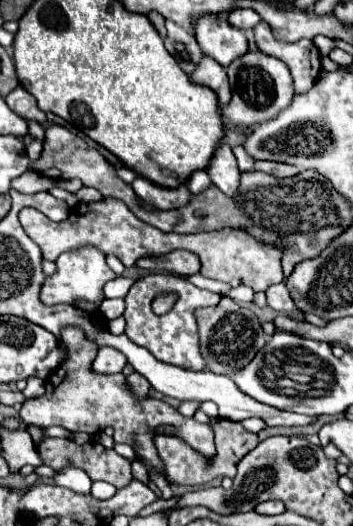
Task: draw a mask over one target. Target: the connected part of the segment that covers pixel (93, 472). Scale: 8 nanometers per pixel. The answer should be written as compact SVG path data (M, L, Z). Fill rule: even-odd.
M69 438L57 440L57 446L53 448L45 440L35 442L39 458L51 466L51 468L61 468L65 460L75 462L81 466L91 480L103 480L113 484L115 488L123 488L131 484L131 460L119 456L115 450L109 450L101 446L99 442L89 442L89 444L75 444Z

